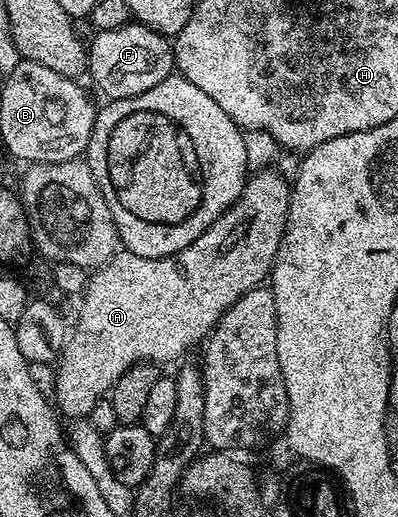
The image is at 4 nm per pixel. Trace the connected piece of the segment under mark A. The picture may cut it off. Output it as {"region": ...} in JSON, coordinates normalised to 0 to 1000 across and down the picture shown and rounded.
{"region":[[[653,325],[641,331],[616,352],[608,371],[598,379],[598,387],[588,387],[588,395],[565,414],[548,426],[538,426],[538,433],[528,433],[528,441],[518,441],[518,449],[508,449],[508,456],[497,456],[497,464],[487,464],[487,472],[477,472],[467,480],[457,480],[442,491],[427,495],[407,495],[405,499],[359,499],[344,491],[319,487],[294,489],[289,499],[274,503],[264,515],[249,516],[224,536],[221,553],[211,559],[221,567],[221,592],[211,592],[211,607],[201,613],[201,646],[191,646],[191,654],[181,654],[181,669],[171,669],[171,685],[161,685],[161,696],[138,710],[136,716],[136,756],[141,754],[141,770],[136,778],[143,787],[176,801],[176,809],[186,812],[209,810],[214,805],[229,803],[236,781],[246,781],[279,756],[284,743],[296,735],[296,727],[307,727],[329,708],[349,708],[354,704],[405,704],[402,700],[432,700],[440,692],[452,692],[470,681],[480,669],[500,671],[505,663],[520,656],[538,632],[553,625],[553,613],[580,596],[583,590],[618,565],[646,559],[656,551],[653,545],[676,536],[683,528],[683,513],[693,509],[693,489],[704,478],[704,466],[714,455],[714,435],[724,424],[724,385],[729,381],[726,346],[714,346],[709,338],[691,337],[683,325]]]}

